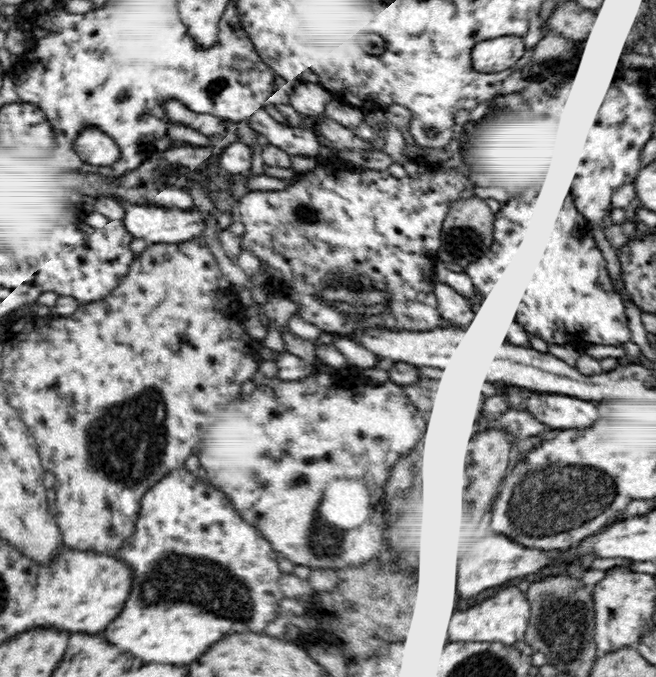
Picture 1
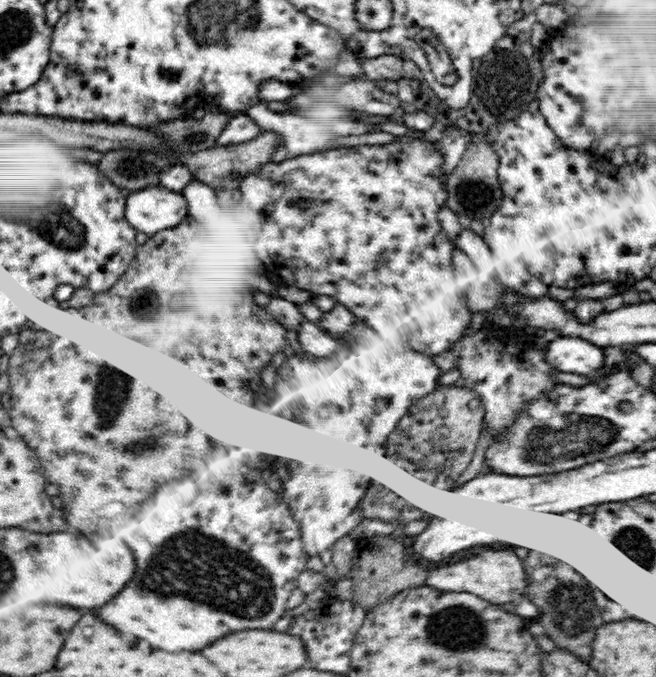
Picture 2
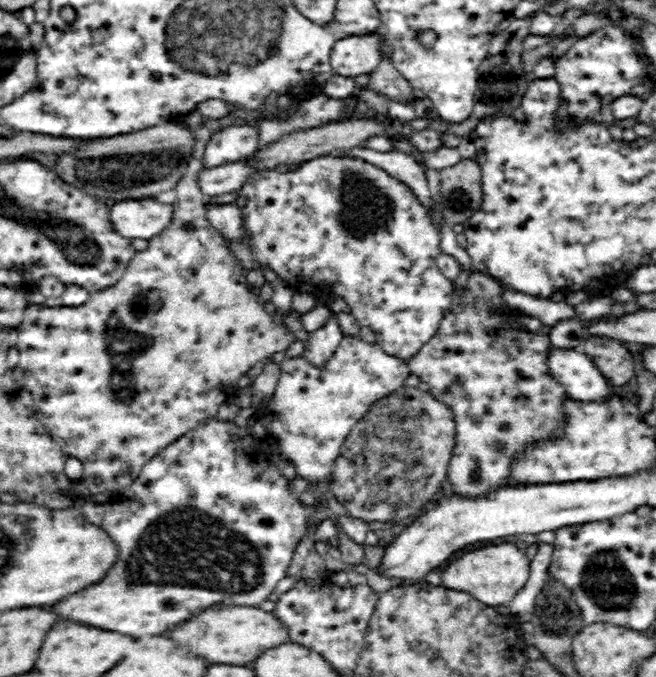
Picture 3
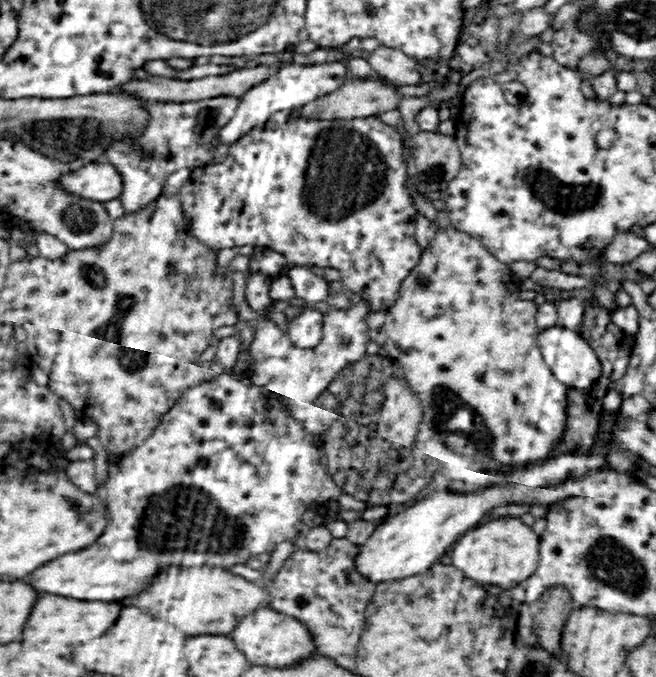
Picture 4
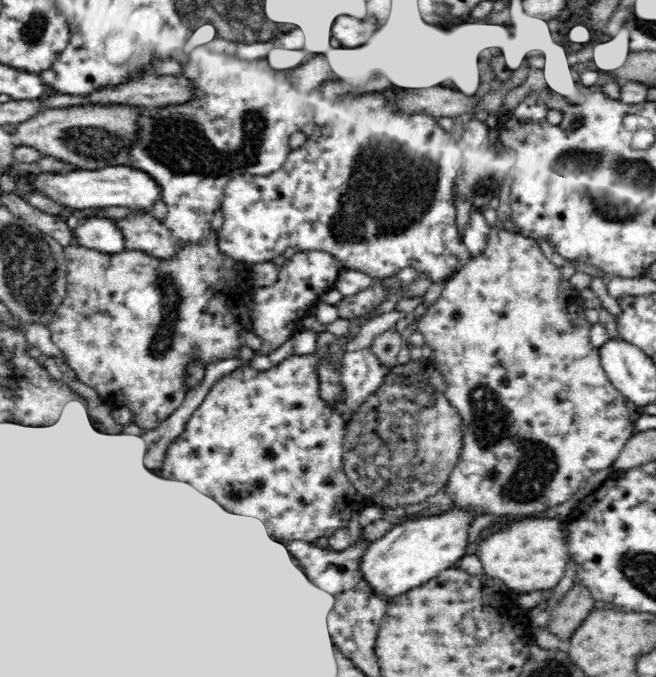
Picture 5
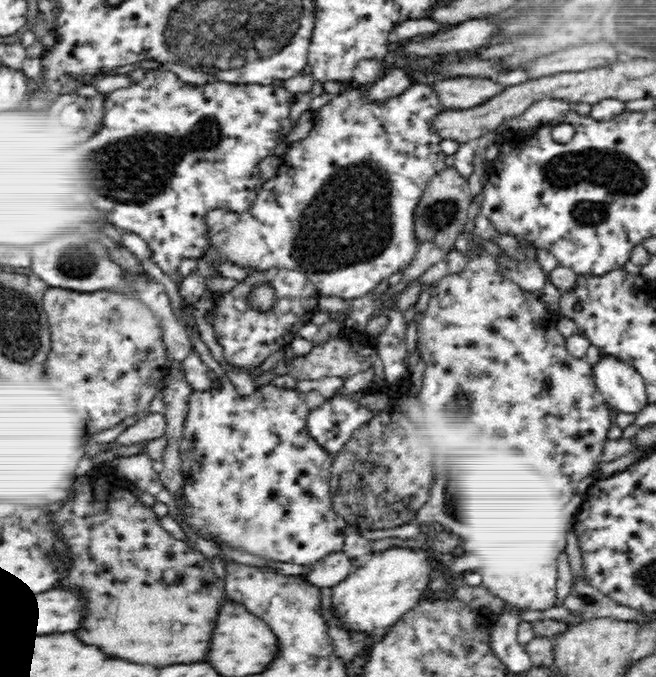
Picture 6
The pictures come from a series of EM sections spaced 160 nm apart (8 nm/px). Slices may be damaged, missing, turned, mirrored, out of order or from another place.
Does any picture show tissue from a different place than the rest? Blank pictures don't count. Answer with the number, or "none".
none

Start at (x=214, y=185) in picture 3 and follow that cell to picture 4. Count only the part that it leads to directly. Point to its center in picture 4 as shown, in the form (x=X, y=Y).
(x=294, y=85)

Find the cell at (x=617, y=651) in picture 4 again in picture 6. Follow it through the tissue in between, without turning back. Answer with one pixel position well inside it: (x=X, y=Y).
(x=595, y=656)

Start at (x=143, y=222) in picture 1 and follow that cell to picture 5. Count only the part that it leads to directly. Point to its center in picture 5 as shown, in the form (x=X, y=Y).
(x=112, y=187)

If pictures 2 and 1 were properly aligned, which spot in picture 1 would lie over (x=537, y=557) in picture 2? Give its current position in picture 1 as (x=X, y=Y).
(x=545, y=588)

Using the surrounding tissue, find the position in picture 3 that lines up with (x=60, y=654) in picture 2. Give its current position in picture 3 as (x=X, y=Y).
(x=54, y=654)

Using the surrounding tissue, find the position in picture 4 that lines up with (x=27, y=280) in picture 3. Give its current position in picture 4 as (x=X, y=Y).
(x=8, y=242)

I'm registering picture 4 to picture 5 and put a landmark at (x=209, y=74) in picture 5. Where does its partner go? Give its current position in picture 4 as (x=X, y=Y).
(x=151, y=69)

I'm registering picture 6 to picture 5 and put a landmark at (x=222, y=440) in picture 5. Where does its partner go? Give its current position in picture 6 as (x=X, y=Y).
(x=210, y=472)

